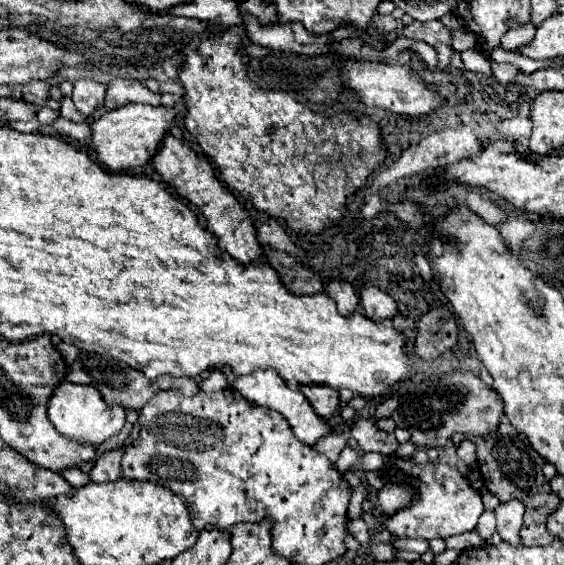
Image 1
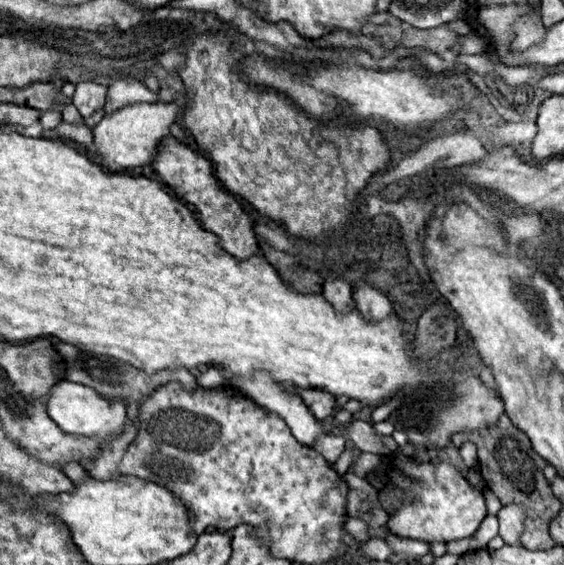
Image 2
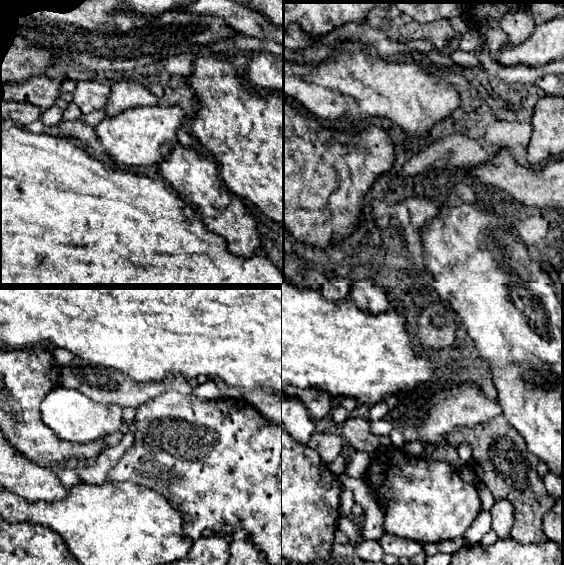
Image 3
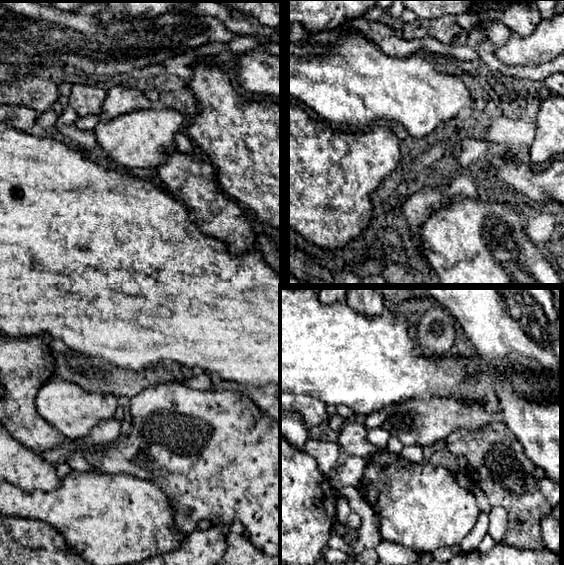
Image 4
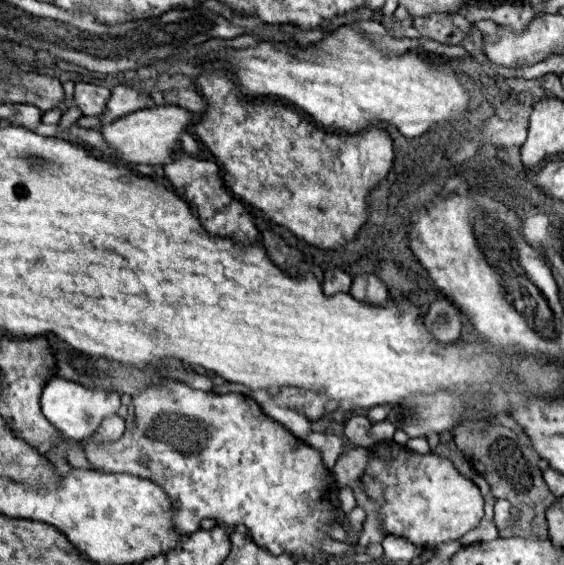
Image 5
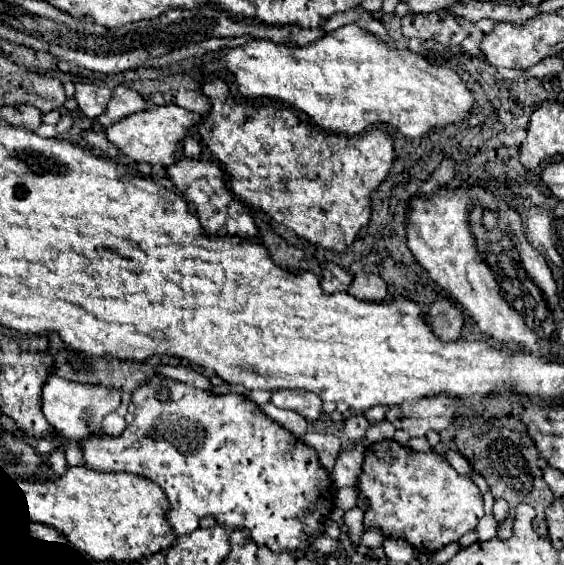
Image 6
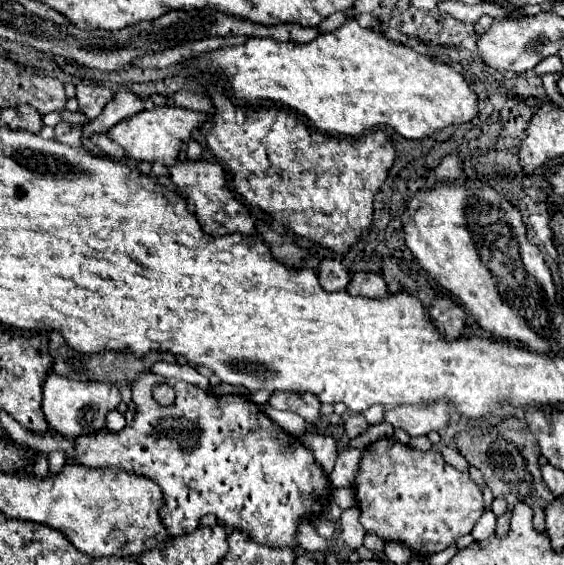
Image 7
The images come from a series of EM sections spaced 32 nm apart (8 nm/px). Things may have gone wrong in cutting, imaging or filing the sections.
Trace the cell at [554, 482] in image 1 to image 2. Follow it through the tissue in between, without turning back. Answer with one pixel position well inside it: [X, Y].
[563, 489]

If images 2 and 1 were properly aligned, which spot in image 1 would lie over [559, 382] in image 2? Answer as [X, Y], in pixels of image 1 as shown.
[559, 386]

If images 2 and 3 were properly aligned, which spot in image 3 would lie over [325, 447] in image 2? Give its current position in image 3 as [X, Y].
[323, 446]

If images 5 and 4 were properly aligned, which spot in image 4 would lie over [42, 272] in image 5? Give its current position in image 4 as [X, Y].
[38, 274]

